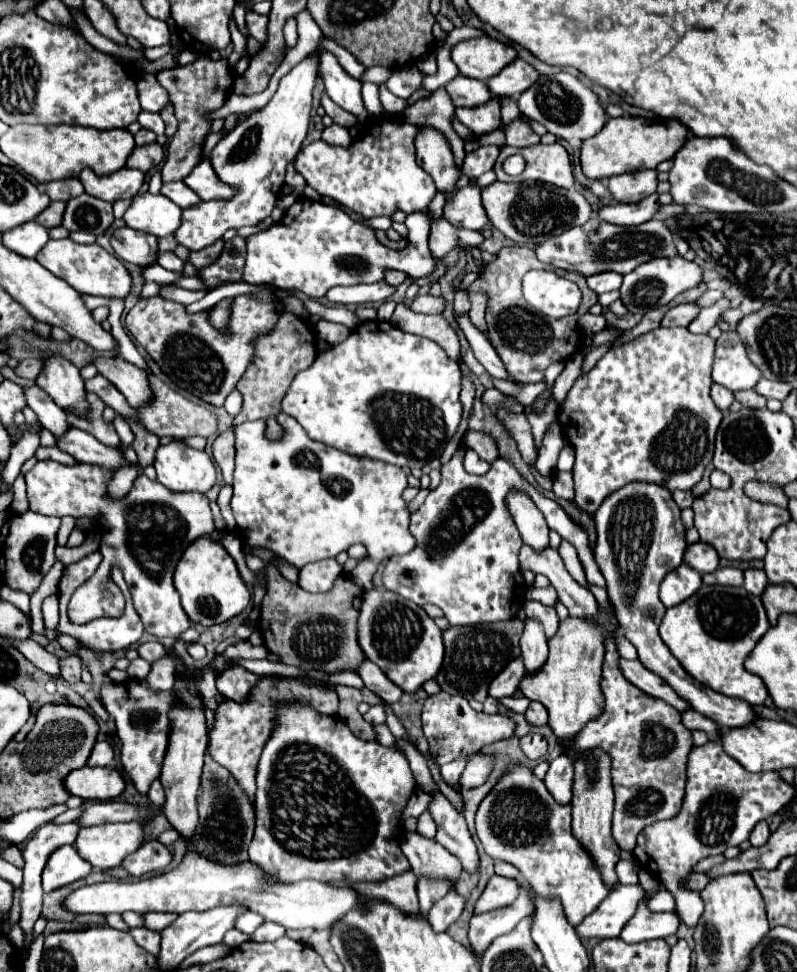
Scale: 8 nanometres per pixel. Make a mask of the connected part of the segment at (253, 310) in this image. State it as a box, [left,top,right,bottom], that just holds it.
[125,295,281,407]

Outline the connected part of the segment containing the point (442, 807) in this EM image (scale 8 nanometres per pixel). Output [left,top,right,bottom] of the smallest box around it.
[429,793,479,875]

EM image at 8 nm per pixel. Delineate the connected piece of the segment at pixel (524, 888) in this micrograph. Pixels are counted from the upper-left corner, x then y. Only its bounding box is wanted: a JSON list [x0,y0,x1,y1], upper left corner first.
[469,885,535,955]

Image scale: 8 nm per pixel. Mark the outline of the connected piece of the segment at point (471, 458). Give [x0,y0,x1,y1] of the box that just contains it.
[463,453,491,475]

